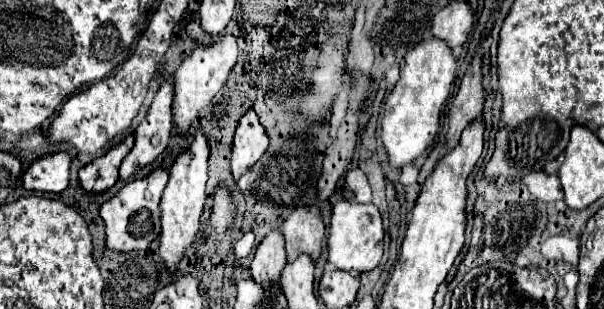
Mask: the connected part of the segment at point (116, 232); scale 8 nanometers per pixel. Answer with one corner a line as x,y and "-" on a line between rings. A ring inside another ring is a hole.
164,168
152,170
148,176
128,182
116,196
100,206
100,216
106,224
106,246
118,252
146,250
160,234
160,196
168,184
168,172

